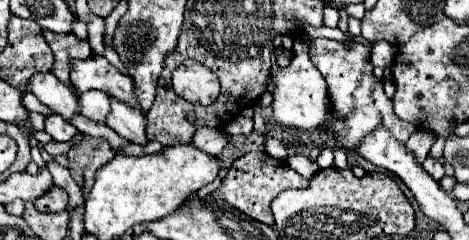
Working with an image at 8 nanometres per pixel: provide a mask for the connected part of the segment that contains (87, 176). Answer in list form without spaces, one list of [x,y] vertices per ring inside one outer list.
[[[84,137],[74,147],[66,153],[68,157],[68,169],[74,177],[74,181],[80,185],[84,199],[88,197],[92,185],[94,185],[94,175],[96,171],[106,165],[116,151],[110,147],[110,143],[102,137]]]

